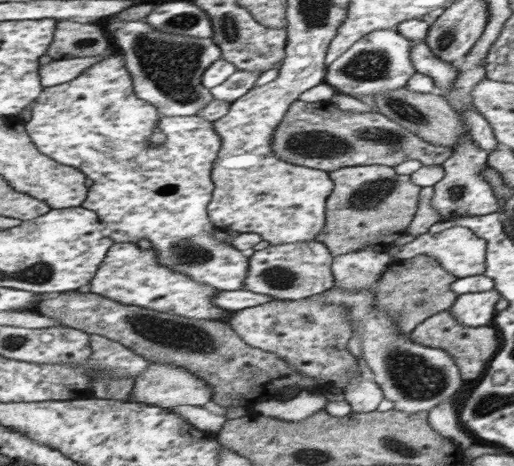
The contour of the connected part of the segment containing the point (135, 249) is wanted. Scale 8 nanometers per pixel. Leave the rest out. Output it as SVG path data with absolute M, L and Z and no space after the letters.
M116 241L116 246L111 247L112 254L108 254L108 262L104 262L100 278L84 286L82 292L98 294L126 306L140 306L186 318L229 322L225 318L226 310L218 309L213 304L213 296L220 290L193 282L188 276L161 266L156 258L156 250L149 244Z

